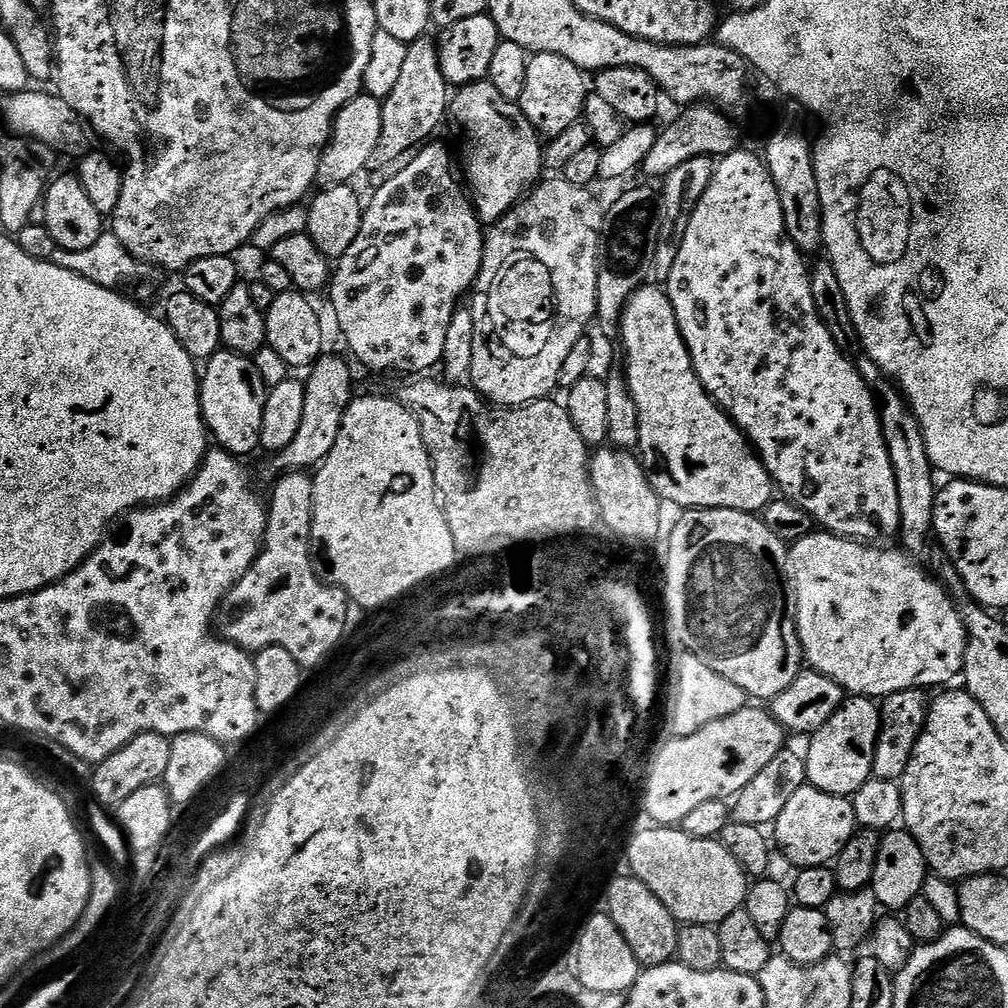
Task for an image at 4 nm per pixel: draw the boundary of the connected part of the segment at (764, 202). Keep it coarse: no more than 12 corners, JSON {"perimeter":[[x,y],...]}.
{"perimeter":[[757,153],[666,281],[702,386],[779,495],[888,542],[877,397],[820,317]]}

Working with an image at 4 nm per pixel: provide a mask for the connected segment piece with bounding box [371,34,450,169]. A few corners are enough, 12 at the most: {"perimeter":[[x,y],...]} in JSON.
{"perimeter":[[437,41],[408,45],[383,97],[373,169],[403,161],[449,115]]}

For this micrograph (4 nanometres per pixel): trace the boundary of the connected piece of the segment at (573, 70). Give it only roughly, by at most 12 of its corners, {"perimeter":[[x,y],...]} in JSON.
{"perimeter":[[535,53],[518,101],[541,137],[584,115],[585,73]]}

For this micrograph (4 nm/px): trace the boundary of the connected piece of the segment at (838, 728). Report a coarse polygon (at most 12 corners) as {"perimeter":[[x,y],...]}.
{"perimeter":[[852,696],[806,751],[807,783],[851,797],[873,779],[875,699]]}

